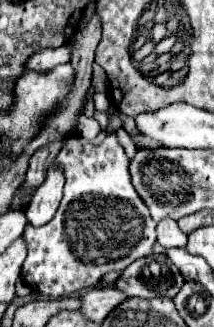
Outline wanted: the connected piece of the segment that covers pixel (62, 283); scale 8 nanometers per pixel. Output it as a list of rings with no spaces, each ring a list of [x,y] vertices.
[[[103,133],[101,143],[91,143],[89,139],[77,135],[73,139],[79,143],[81,149],[75,149],[75,145],[65,145],[59,155],[55,157],[55,163],[63,169],[65,175],[65,193],[61,199],[61,207],[57,209],[55,217],[41,225],[33,227],[31,223],[25,225],[23,239],[27,243],[27,257],[21,269],[21,279],[35,291],[39,291],[45,297],[69,297],[75,293],[81,293],[83,289],[95,287],[99,279],[109,271],[121,271],[131,261],[139,257],[147,257],[153,251],[155,245],[155,221],[147,213],[147,207],[143,205],[141,197],[135,193],[129,177],[129,157],[125,149],[119,145],[115,133]]]

